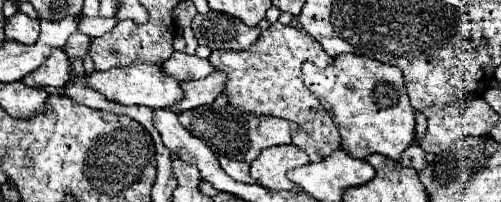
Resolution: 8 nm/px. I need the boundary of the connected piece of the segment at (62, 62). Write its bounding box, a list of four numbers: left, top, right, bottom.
[23,50,69,86]

